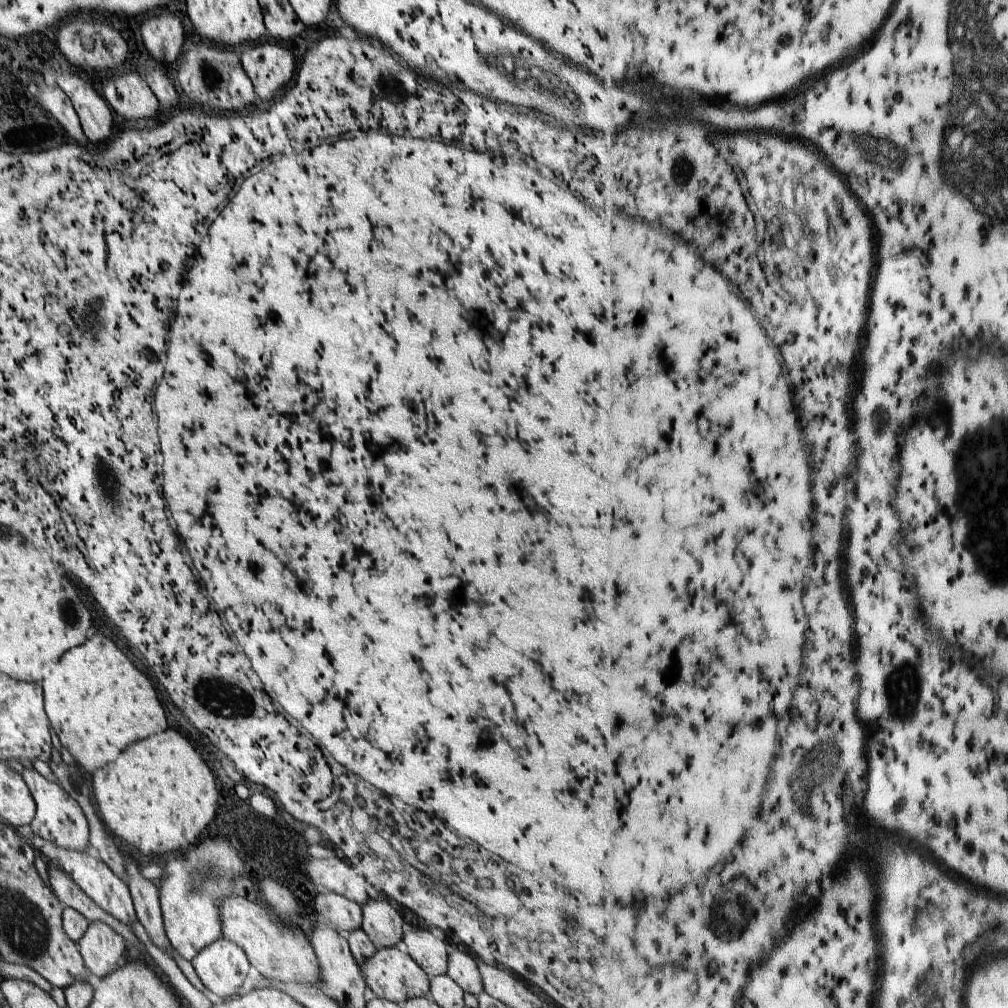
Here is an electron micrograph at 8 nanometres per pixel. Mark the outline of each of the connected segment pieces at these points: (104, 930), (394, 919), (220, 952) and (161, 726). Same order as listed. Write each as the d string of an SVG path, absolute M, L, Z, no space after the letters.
M99 920L89 923L77 945L91 977L100 979L122 964L127 946L124 938L106 923Z
M370 899L361 906L363 919L361 929L379 948L395 947L403 940L404 919L400 910L394 910L388 900Z
M224 937L202 948L191 963L208 994L219 1000L236 995L251 966L244 950Z
M102 634L68 650L41 685L52 730L82 771L104 768L114 762L128 744L158 734L168 726L164 708L150 680Z

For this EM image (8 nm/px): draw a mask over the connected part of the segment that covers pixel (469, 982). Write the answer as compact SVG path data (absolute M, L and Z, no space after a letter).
M456 949L450 952L447 960L447 975L462 988L464 992L469 992L478 996L480 992L484 992L484 984L477 960L472 956Z

